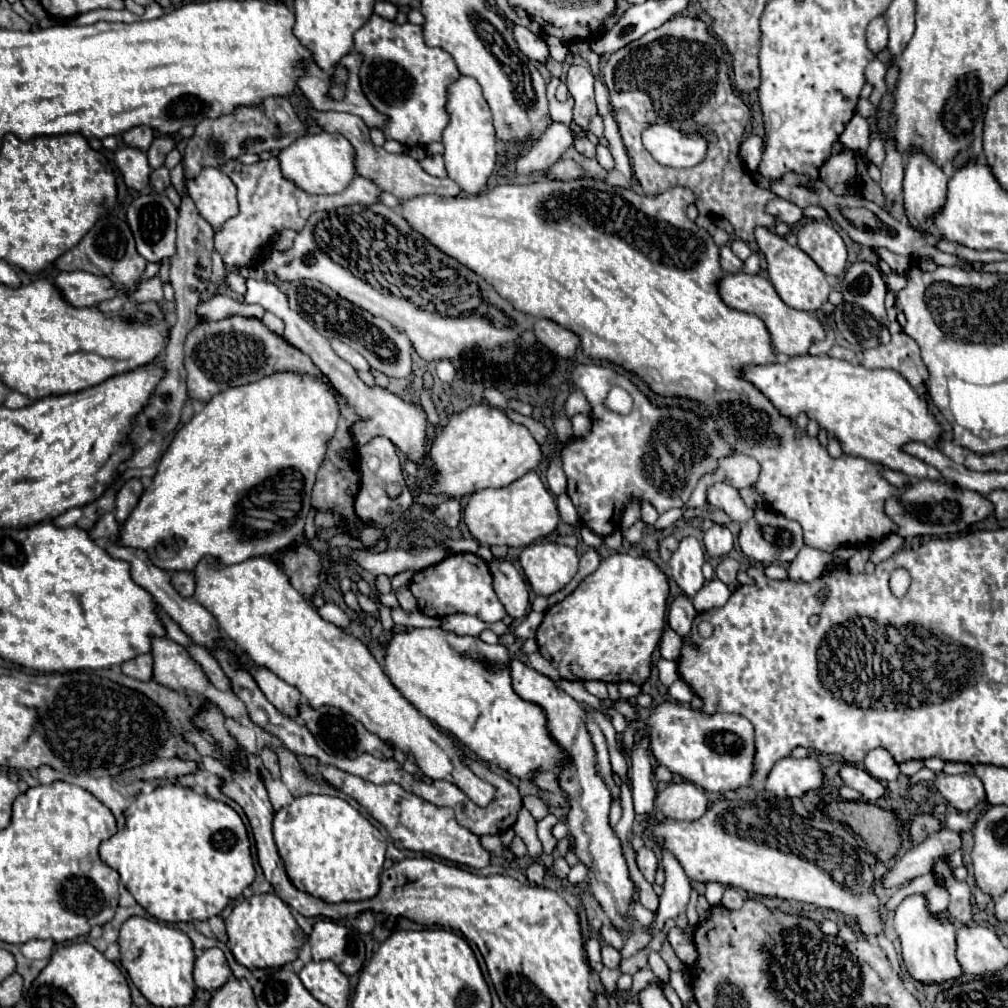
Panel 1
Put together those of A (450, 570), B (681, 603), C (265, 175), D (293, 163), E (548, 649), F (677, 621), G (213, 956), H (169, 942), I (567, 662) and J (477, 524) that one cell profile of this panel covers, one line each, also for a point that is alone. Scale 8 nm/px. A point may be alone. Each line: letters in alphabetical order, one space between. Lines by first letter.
A
B F
C
D
E I
G
H
J

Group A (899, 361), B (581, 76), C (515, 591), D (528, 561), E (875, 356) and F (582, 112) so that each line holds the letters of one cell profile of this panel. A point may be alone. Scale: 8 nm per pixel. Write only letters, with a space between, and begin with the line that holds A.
A E
B F
C
D

